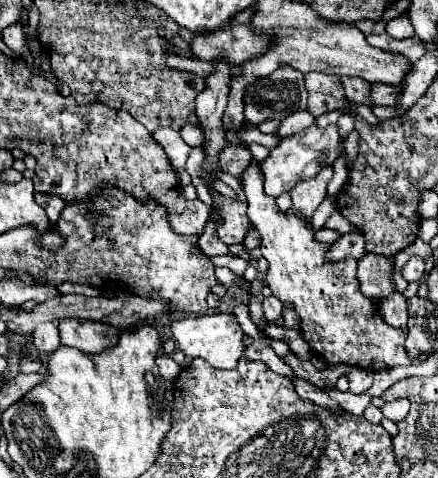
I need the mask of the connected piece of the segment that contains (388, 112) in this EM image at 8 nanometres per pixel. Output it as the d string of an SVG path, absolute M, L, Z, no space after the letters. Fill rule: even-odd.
M374 106L372 112L379 118L380 121L393 118L393 116L401 116L405 114L406 110L401 110L401 108L388 107L388 106Z

